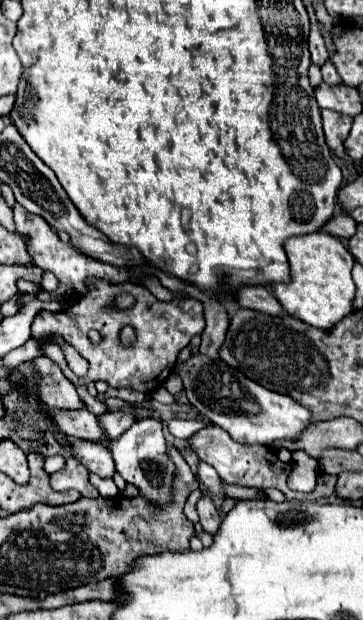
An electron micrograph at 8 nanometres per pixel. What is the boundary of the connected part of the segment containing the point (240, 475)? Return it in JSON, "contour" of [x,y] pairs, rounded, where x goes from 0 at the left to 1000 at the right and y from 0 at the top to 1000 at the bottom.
{"contour":[[[584,685],[584,689],[567,689],[545,698],[534,698],[523,705],[523,718],[529,724],[540,727],[540,734],[579,747],[601,766],[612,769],[612,776],[634,779],[634,782],[672,782],[672,785],[716,785],[716,789],[738,789],[738,785],[760,785],[771,789],[793,805],[848,805],[848,808],[887,808],[887,805],[904,805],[915,795],[920,795],[920,782],[926,782],[926,773],[920,766],[893,766],[893,760],[876,763],[876,782],[860,795],[815,795],[815,792],[799,792],[793,782],[788,782],[788,773],[793,766],[804,763],[804,750],[799,747],[777,747],[755,724],[744,721],[727,721],[727,718],[672,718],[672,715],[656,715],[645,711],[617,692],[606,692],[601,685]]]}

